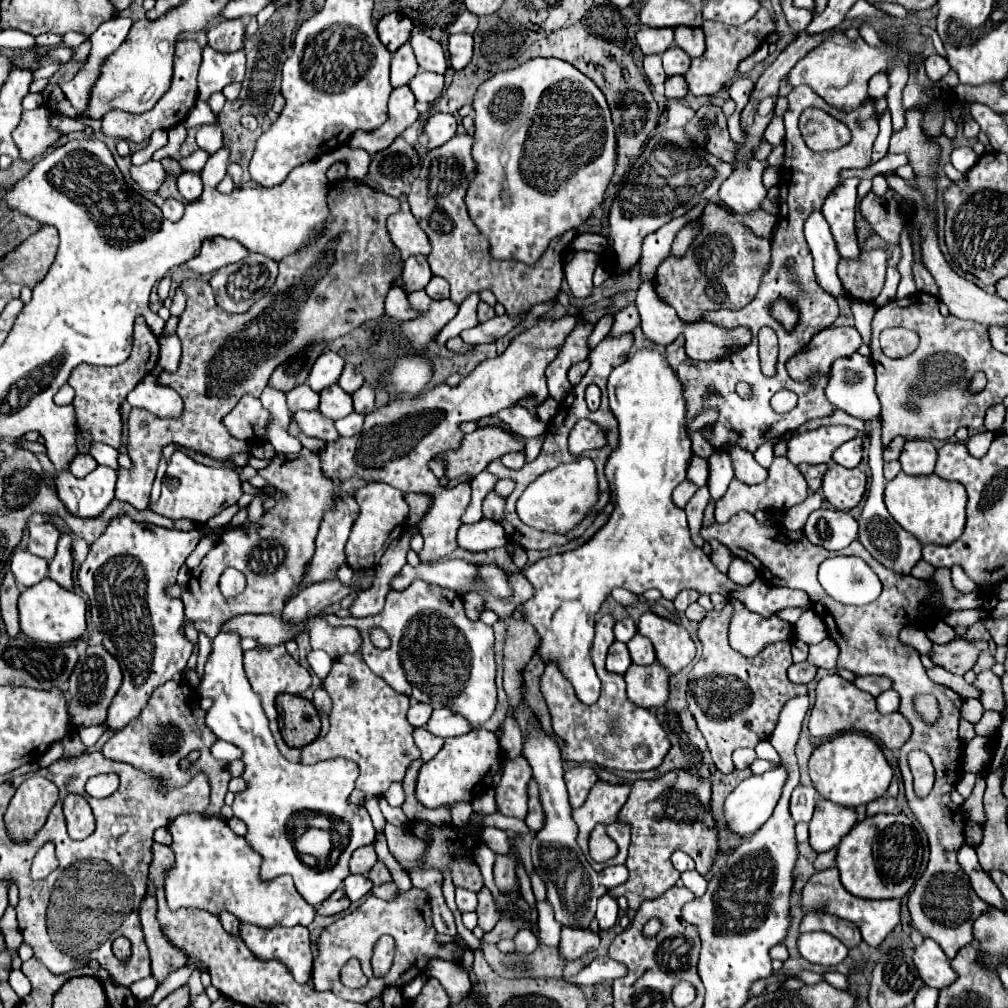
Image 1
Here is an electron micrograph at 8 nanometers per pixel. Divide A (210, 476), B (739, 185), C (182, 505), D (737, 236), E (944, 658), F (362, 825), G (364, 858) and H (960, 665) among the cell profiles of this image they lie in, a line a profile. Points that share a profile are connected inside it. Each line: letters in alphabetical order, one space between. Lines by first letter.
A C
B
D
E H
F
G

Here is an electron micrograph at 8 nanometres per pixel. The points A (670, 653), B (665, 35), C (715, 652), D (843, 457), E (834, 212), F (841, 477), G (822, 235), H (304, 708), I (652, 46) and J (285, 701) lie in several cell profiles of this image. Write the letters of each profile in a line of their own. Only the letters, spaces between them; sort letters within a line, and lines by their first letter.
A
B I
C
D
E
F
G
H J

